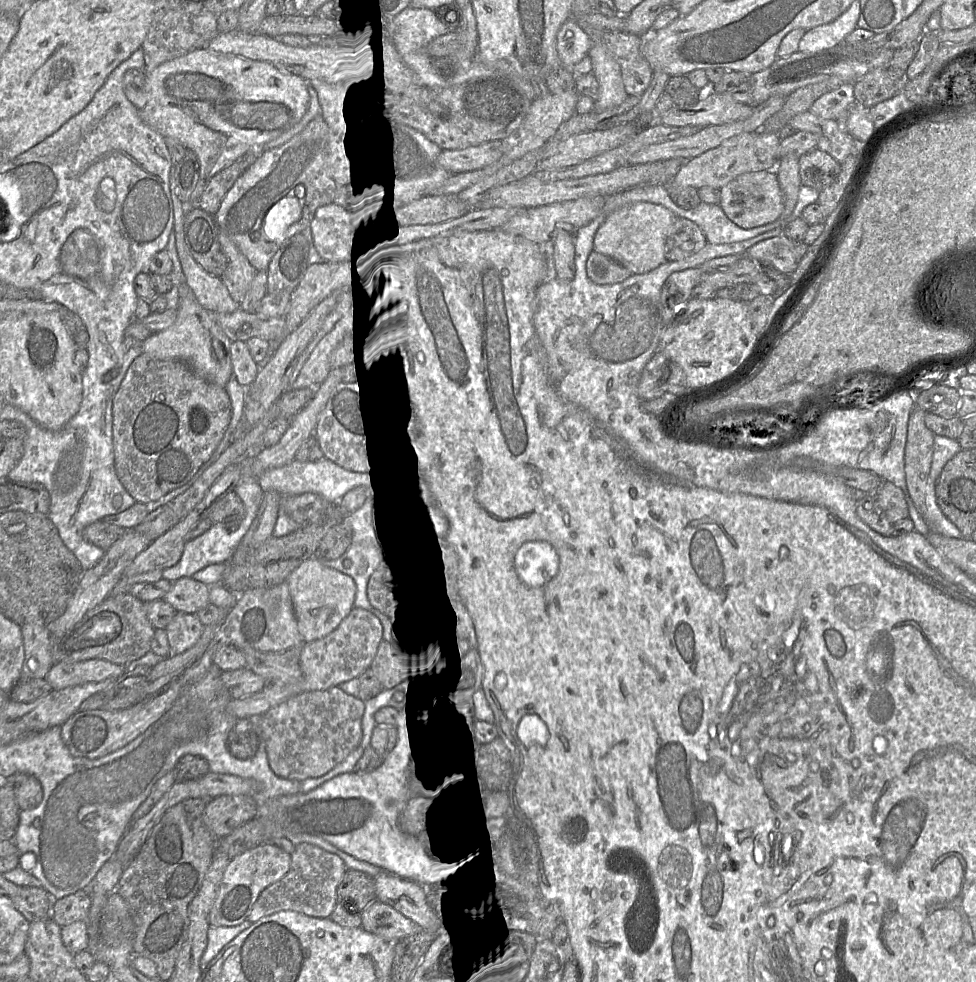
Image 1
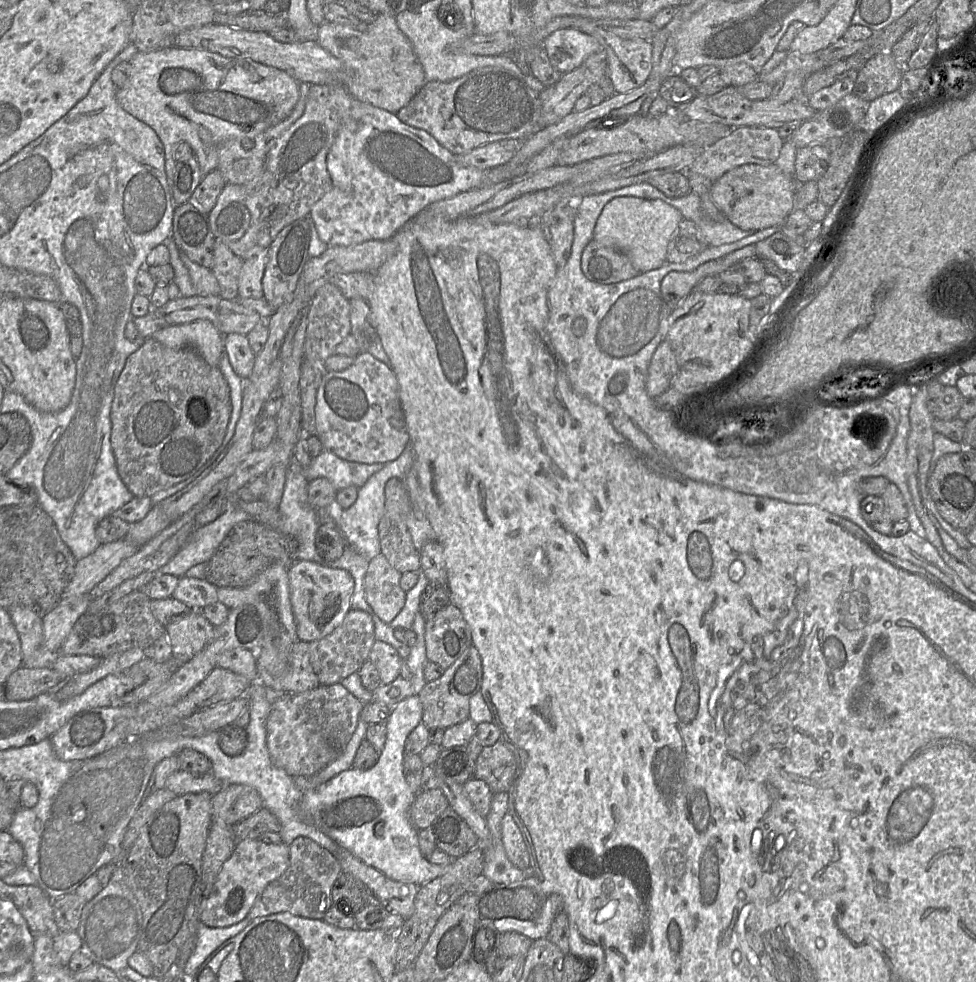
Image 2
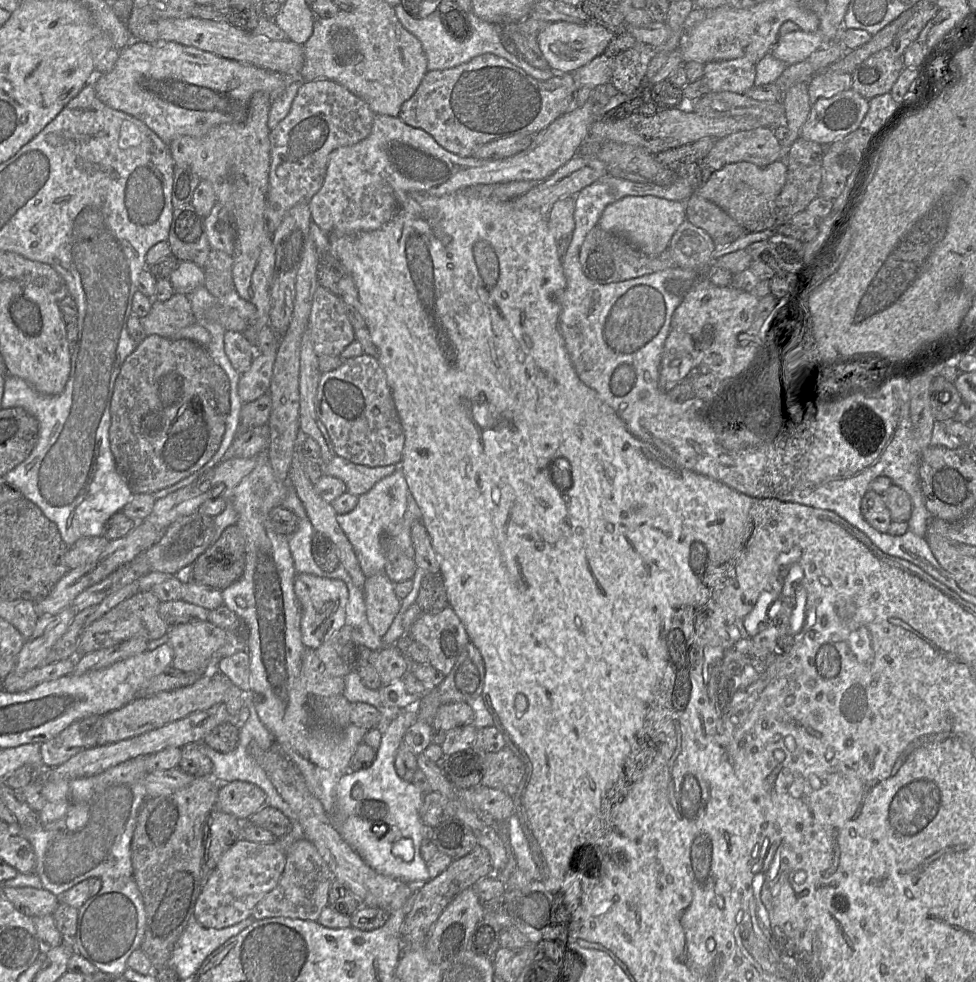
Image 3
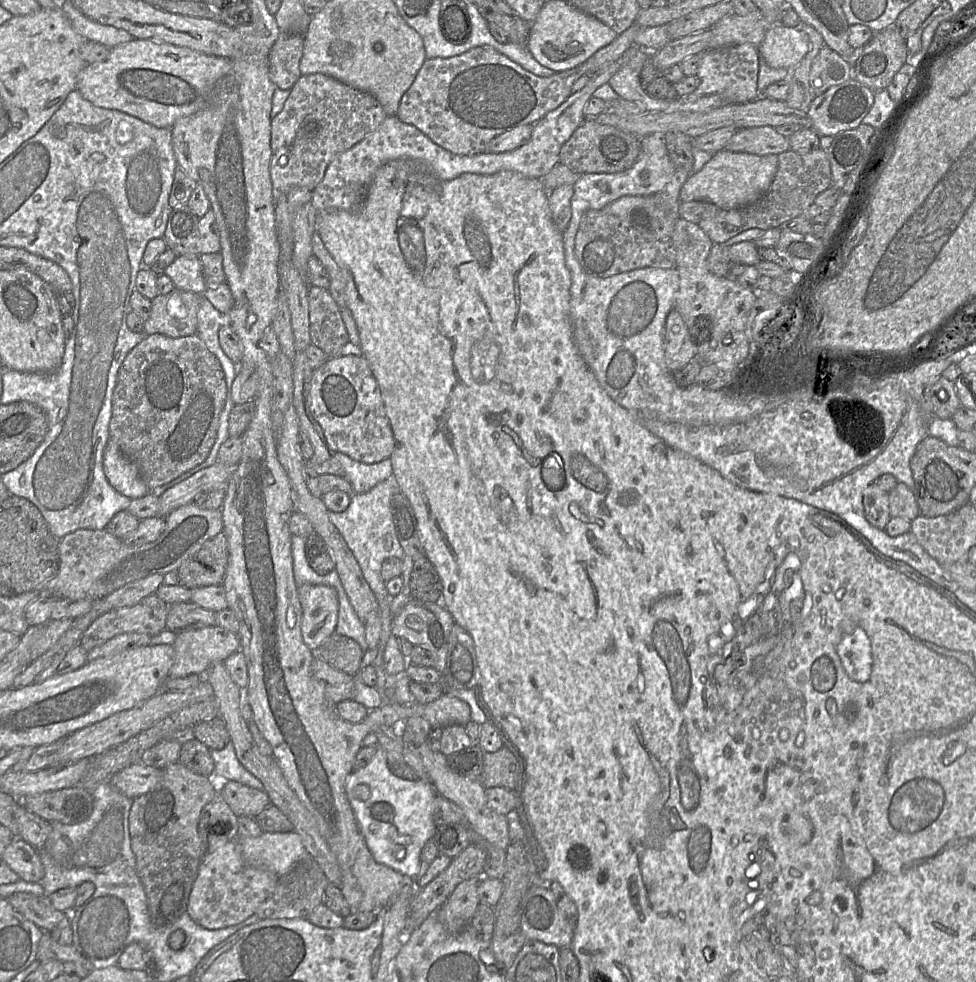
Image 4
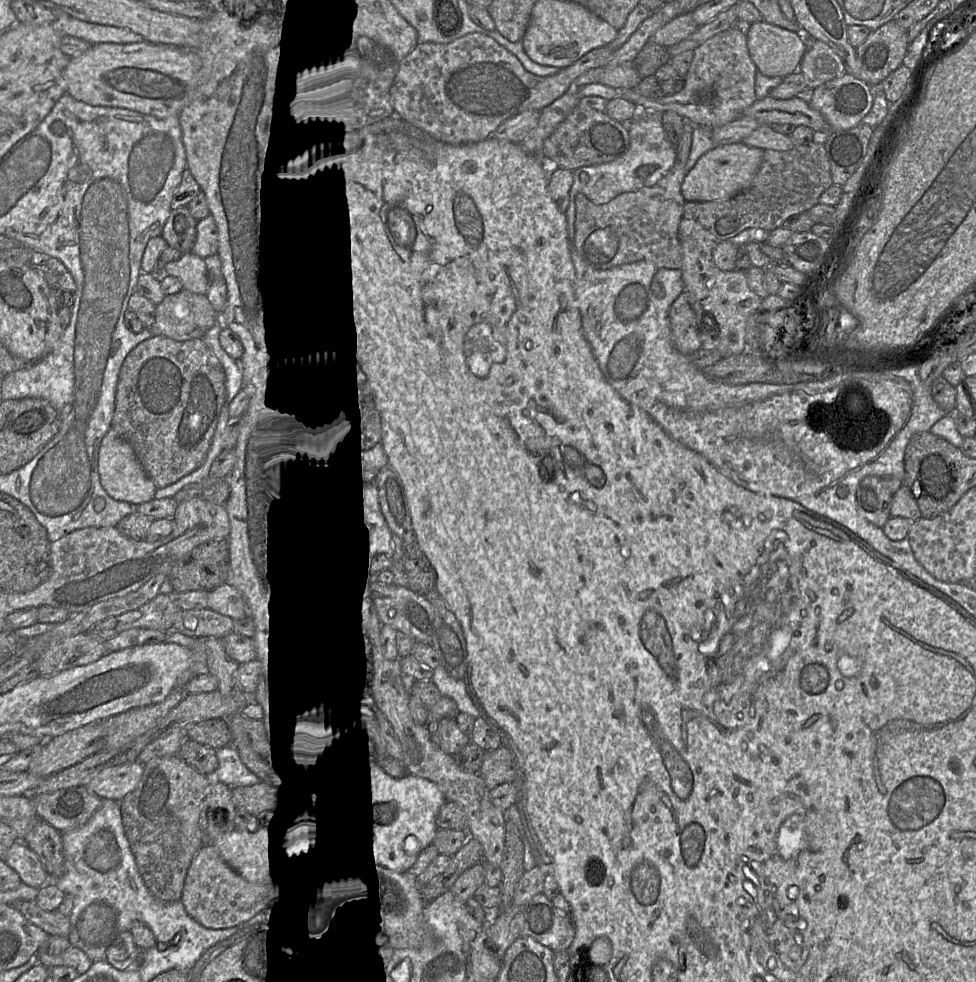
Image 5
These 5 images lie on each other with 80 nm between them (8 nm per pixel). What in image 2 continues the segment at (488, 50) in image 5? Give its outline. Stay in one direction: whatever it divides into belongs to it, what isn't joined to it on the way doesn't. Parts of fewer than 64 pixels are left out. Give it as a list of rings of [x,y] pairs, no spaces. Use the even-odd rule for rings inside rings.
[[[497,66],[475,69],[448,82],[426,81],[408,104],[397,112],[405,124],[428,132],[454,155],[504,139],[525,140],[539,130],[539,93],[524,80]]]

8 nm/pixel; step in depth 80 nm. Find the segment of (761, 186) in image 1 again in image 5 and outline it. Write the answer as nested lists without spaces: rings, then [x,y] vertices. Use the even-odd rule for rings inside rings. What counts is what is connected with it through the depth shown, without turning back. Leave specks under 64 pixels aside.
[[[734,143],[716,146],[703,154],[694,167],[687,172],[682,185],[681,194],[686,202],[726,201],[745,190],[756,175],[764,150]]]

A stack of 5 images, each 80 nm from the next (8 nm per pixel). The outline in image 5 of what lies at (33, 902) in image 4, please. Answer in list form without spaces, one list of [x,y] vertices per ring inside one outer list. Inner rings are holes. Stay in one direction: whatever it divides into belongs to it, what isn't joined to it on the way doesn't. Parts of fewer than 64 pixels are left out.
[[[19,901],[13,906],[32,924],[40,927],[49,935],[68,937],[70,919],[57,911],[42,910],[35,901]]]

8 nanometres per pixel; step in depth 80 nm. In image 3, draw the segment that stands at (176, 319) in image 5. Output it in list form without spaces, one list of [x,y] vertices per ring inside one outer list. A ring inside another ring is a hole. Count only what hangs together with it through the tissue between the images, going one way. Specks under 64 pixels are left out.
[[[176,292],[168,300],[154,300],[150,312],[139,319],[146,336],[159,335],[166,338],[171,338],[180,329],[195,323],[187,295]]]

